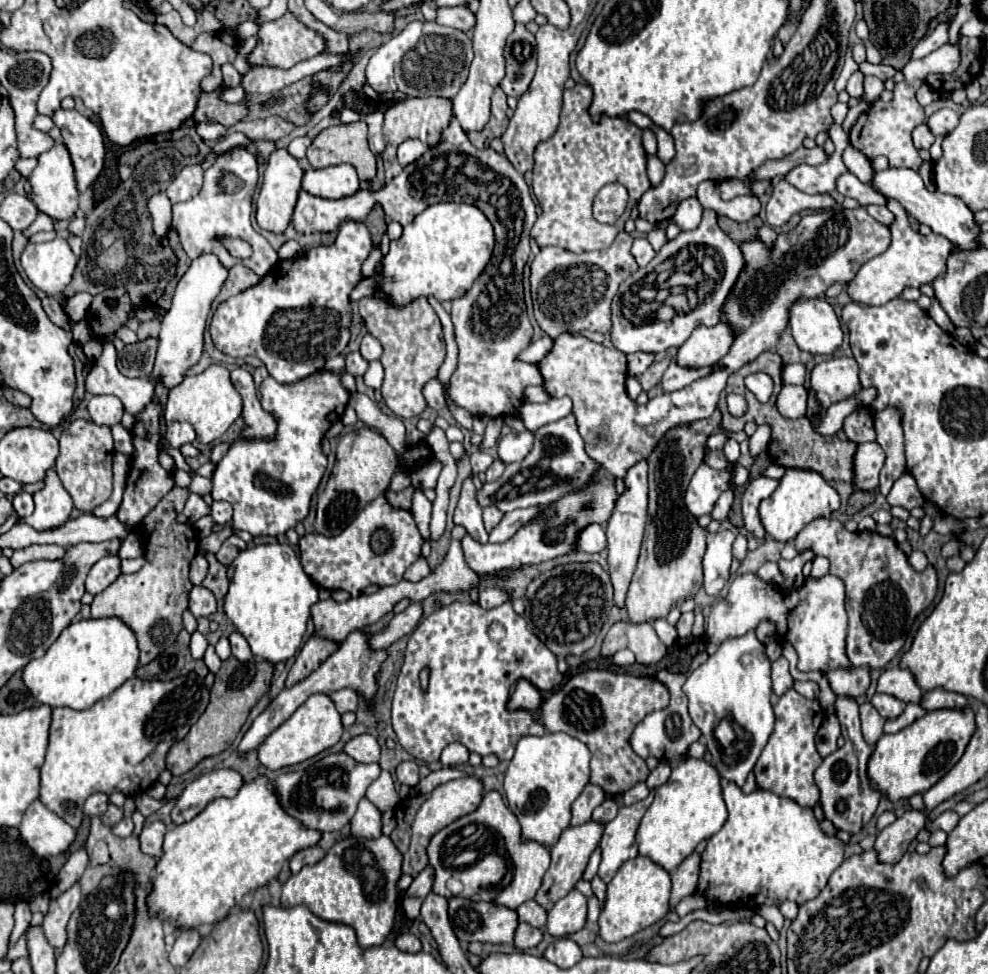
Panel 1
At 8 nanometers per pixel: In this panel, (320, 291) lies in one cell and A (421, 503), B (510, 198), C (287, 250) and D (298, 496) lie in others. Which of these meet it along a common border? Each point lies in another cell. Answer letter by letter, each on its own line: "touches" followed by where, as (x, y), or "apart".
A: apart
B: touches (349, 220)
C: touches (290, 258)
D: touches (297, 380)

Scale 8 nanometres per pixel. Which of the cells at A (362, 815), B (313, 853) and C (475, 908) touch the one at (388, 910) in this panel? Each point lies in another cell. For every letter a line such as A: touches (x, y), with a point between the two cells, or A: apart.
A: touches (366, 838)
B: touches (310, 864)
C: apart

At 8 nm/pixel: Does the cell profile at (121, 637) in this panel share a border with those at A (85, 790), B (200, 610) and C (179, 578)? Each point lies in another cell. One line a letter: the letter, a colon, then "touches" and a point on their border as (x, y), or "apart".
A: touches (97, 700)
B: apart
C: touches (128, 626)

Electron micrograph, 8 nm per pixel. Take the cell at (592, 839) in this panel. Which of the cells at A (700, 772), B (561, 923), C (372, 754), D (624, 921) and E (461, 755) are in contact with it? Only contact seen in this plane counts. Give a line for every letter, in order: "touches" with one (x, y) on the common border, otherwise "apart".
A: apart
B: touches (561, 898)
C: apart
D: apart
E: apart

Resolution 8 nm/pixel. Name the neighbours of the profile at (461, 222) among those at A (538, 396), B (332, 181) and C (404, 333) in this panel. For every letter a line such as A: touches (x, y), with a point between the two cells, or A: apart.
A: apart
B: apart
C: touches (391, 304)

